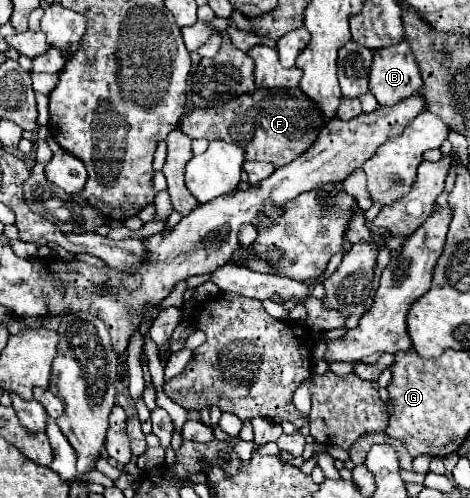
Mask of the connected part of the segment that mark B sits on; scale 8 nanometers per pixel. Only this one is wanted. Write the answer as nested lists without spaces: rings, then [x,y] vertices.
[[[407,39],[373,53],[369,91],[375,95],[379,105],[395,105],[401,99],[415,95],[421,87],[423,79],[419,63]]]

